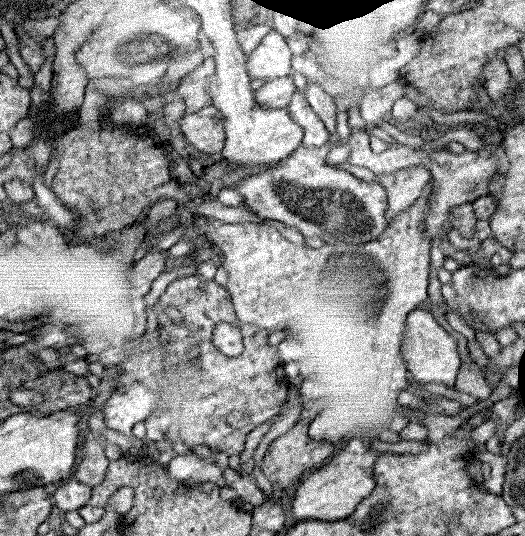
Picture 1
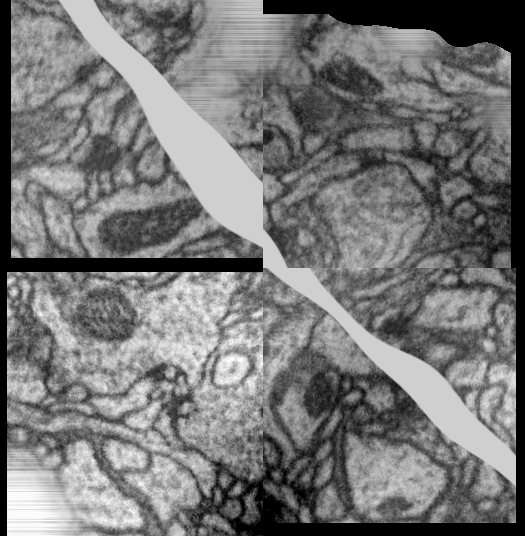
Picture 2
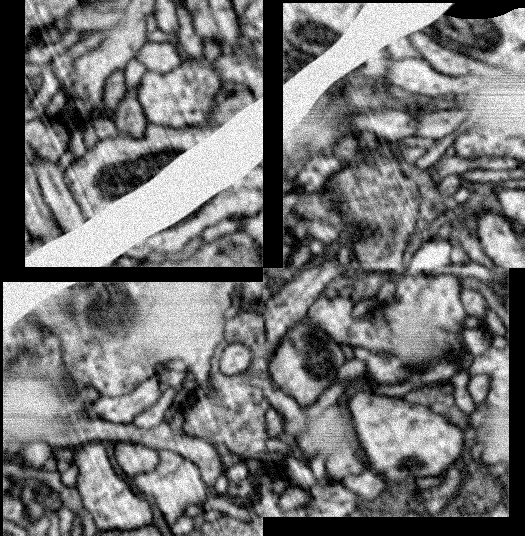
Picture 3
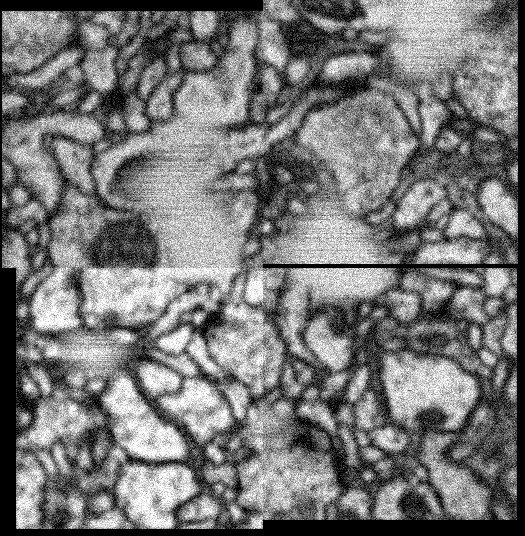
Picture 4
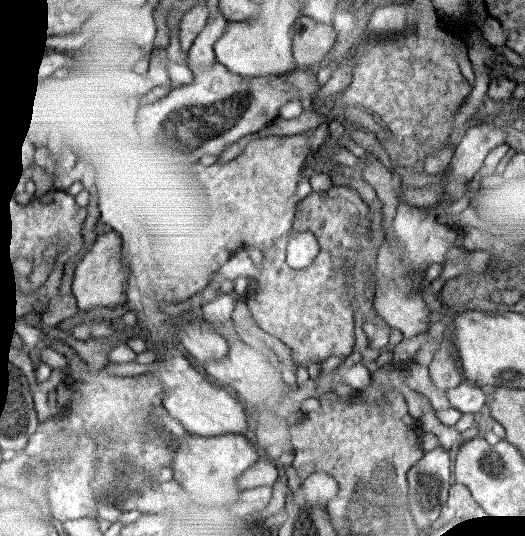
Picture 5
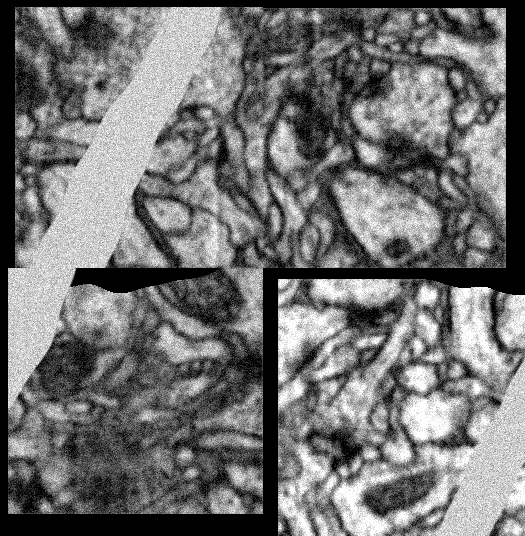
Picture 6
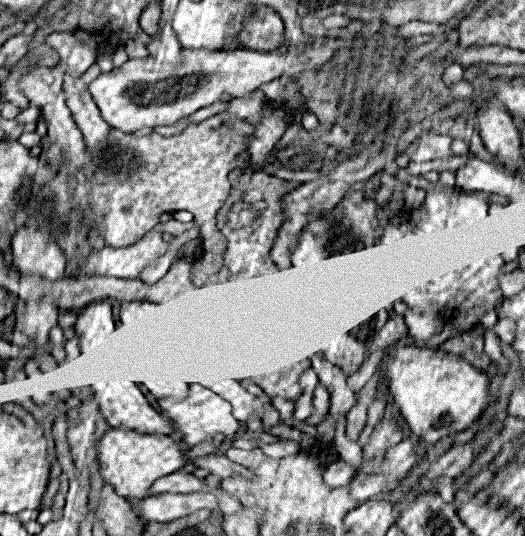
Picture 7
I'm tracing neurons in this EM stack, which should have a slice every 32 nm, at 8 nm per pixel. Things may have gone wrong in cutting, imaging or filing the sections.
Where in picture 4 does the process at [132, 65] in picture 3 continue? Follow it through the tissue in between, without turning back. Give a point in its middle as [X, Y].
[173, 57]

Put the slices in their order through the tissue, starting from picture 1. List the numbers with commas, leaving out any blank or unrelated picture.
1, 5, 4, 2, 3, 7, 6

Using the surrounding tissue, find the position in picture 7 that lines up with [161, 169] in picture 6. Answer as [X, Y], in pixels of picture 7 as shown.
[136, 272]

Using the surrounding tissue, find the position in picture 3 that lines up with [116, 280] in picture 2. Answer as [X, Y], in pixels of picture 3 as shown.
[142, 256]

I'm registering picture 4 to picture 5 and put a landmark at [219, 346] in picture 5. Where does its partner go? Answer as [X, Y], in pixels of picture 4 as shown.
[171, 377]

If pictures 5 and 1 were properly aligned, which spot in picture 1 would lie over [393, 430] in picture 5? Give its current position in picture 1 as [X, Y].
[147, 524]

